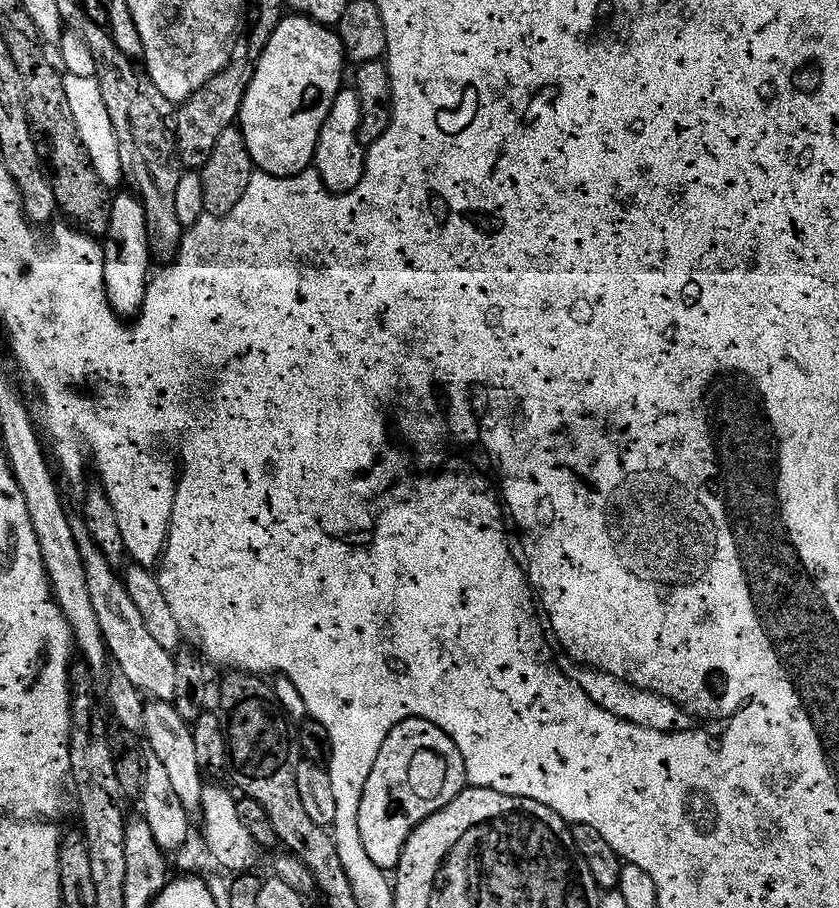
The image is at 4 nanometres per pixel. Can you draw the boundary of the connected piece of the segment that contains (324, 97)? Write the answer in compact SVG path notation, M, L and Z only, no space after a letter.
M286 14L278 22L274 34L270 34L270 42L262 50L258 62L254 66L254 78L250 78L250 86L246 86L246 94L240 103L240 114L238 117L238 127L242 138L246 138L246 150L250 150L250 158L253 165L261 172L269 172L271 176L293 176L295 172L305 171L313 163L316 154L316 143L318 142L318 130L322 130L322 122L326 122L326 114L330 114L330 106L334 98L340 93L344 76L344 55L343 43L340 41L339 34L335 27L327 24L317 24L308 16L299 14Z

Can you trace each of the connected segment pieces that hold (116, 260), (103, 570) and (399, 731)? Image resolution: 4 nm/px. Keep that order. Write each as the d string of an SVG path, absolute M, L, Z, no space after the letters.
M123 190L111 197L108 209L110 222L108 230L102 240L104 250L104 289L108 301L116 315L121 318L135 317L144 304L144 295L148 289L150 279L150 253L146 238L146 214L140 205L140 199L131 191Z
M71 519L71 533L74 534L75 544L78 546L78 552L82 558L83 570L86 571L86 586L90 590L90 602L94 605L94 614L98 617L98 624L102 626L109 657L114 661L115 667L120 668L122 674L126 674L126 678L130 678L130 682L134 682L136 689L145 697L171 701L175 695L173 653L162 650L162 646L158 646L156 639L149 633L146 622L142 620L142 614L138 614L134 602L130 602L130 594L126 590L123 579L117 574L115 567L109 563L105 555L98 550L97 544L84 526L83 519Z
M411 716L395 724L390 734L386 734L386 742L382 742L382 750L378 750L374 766L370 766L370 778L366 778L366 786L358 802L358 834L362 838L366 854L370 854L370 862L385 870L395 869L400 860L402 846L410 833L427 816L446 806L446 802L454 799L465 786L462 754L458 754L458 746L454 746L452 739L442 730L438 730L434 722Z

